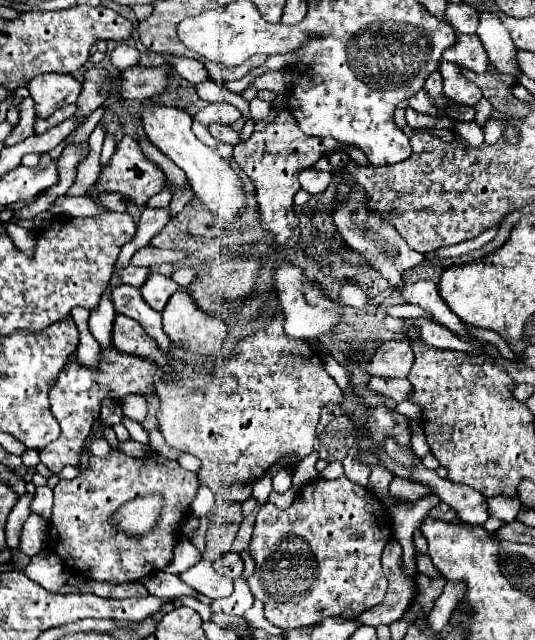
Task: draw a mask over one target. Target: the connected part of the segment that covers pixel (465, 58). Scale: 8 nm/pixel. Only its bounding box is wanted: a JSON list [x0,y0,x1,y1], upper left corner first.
[442,30,488,74]

